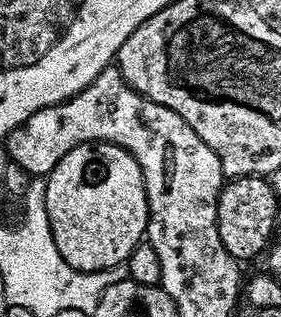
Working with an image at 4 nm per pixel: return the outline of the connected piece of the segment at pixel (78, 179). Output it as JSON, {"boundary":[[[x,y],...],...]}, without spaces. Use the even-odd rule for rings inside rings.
{"boundary":[[[87,142],[70,152],[66,152],[66,156],[62,156],[62,160],[58,160],[56,167],[46,176],[46,181],[44,182],[44,203],[46,204],[46,216],[48,217],[50,232],[52,233],[52,245],[58,248],[62,260],[66,260],[66,264],[70,264],[70,268],[75,270],[93,274],[99,270],[109,270],[115,266],[125,265],[130,252],[134,252],[134,248],[139,242],[145,241],[148,229],[148,197],[146,196],[146,184],[142,180],[142,168],[138,168],[134,156],[130,156],[123,148],[115,146],[113,142]]]}

